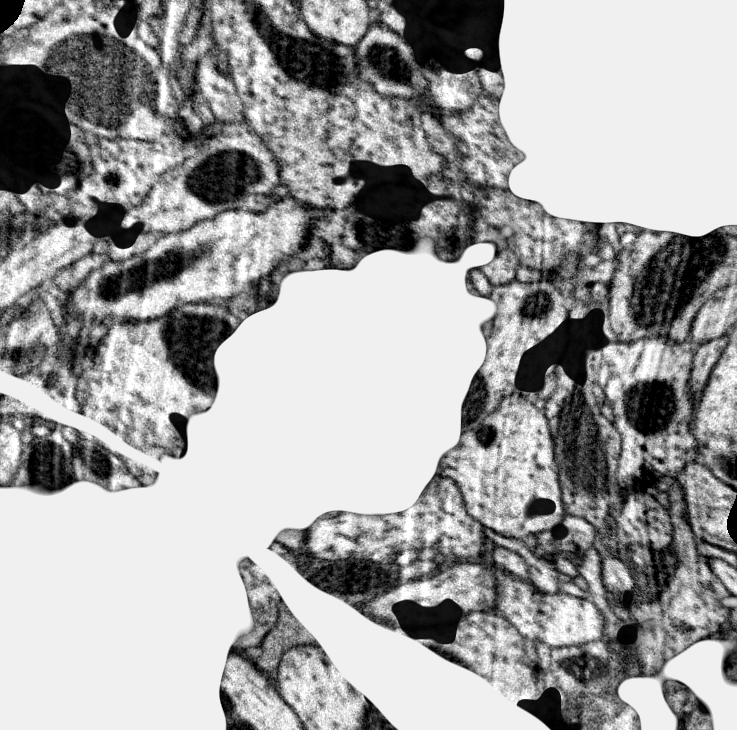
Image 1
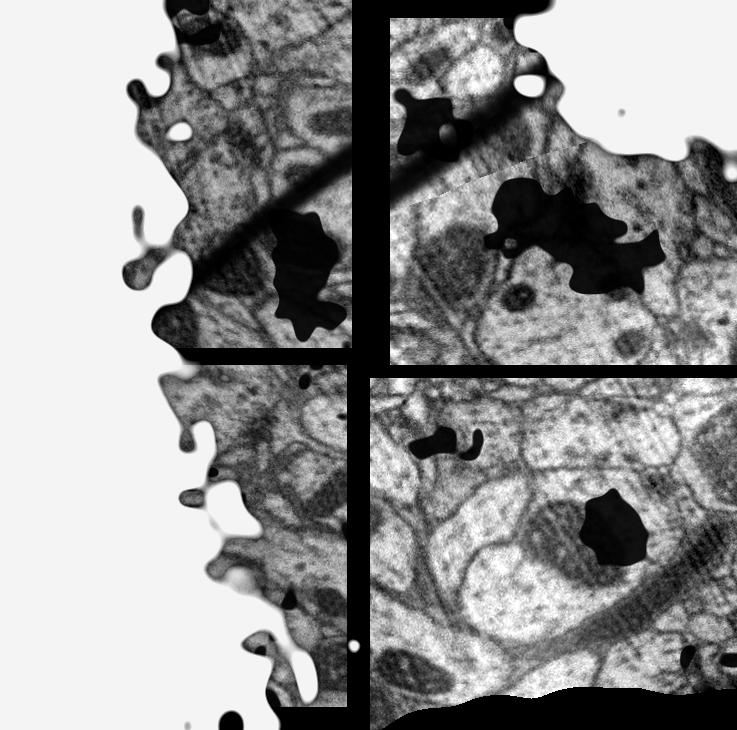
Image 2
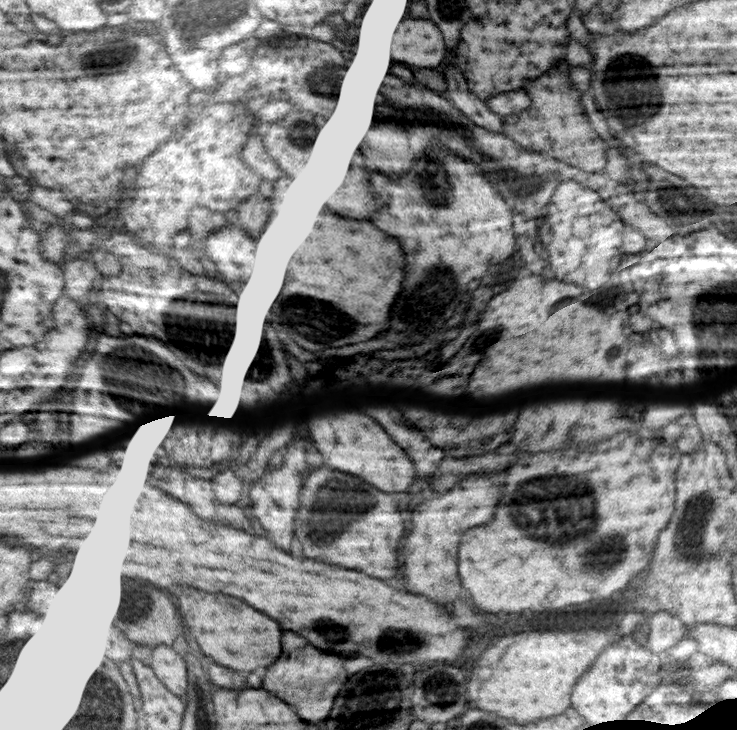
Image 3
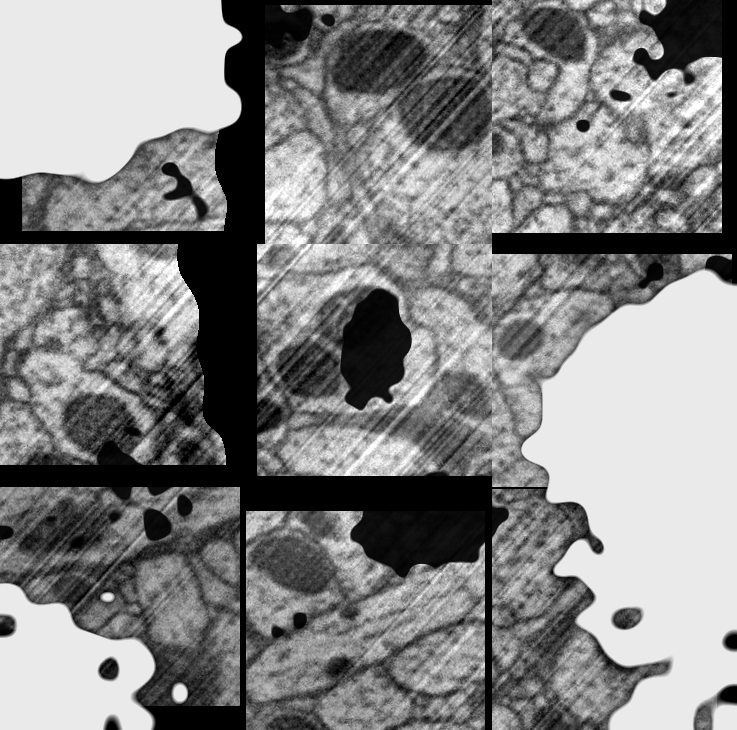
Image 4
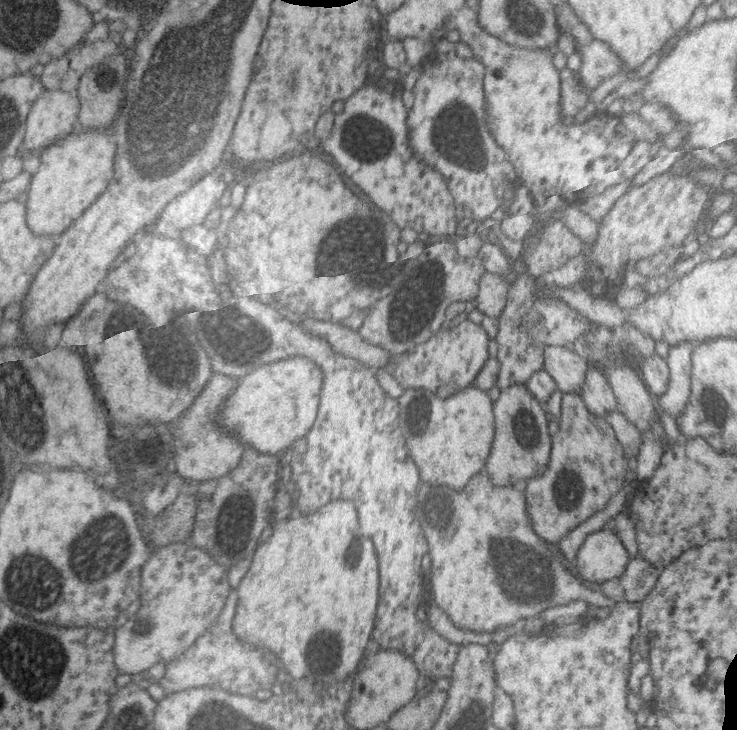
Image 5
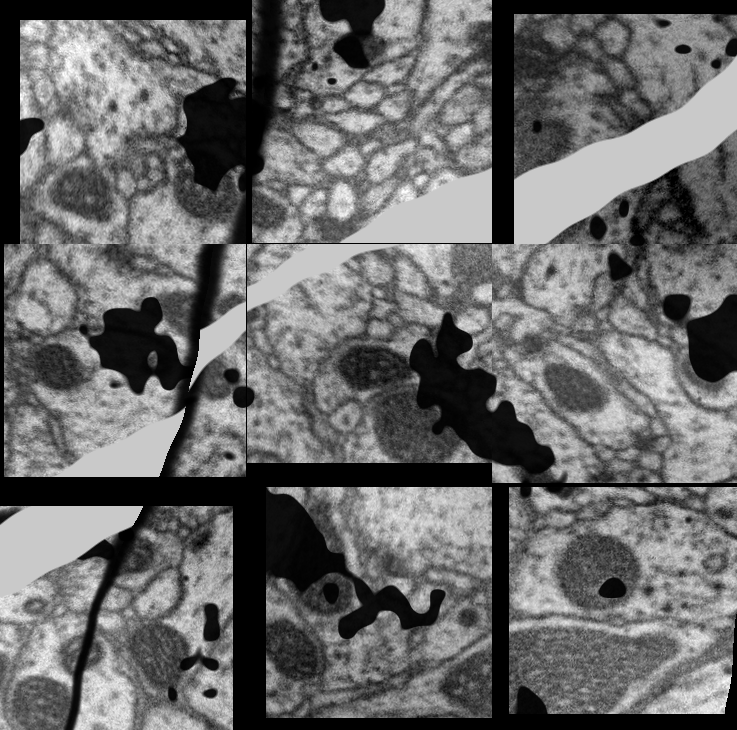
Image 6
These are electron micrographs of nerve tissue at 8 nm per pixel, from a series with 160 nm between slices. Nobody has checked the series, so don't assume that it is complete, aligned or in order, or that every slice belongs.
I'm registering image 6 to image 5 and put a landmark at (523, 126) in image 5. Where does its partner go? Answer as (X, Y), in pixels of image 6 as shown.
(598, 341)

